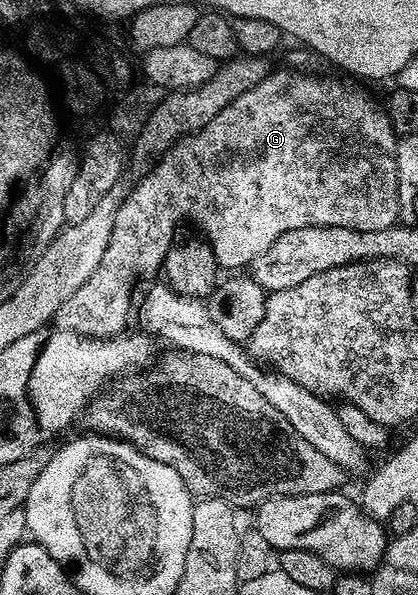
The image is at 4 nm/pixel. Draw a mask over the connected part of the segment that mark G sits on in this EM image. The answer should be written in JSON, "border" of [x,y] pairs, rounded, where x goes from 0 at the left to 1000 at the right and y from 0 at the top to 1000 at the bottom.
{"border":[[[739,118],[679,119],[646,119],[644,126],[627,131],[608,148],[572,158],[572,165],[562,165],[562,171],[553,171],[541,182],[524,185],[524,192],[514,192],[514,198],[505,198],[505,205],[495,205],[495,212],[486,212],[474,222],[459,222],[452,229],[433,230],[421,242],[411,242],[354,284],[359,289],[292,336],[285,336],[275,350],[275,373],[266,380],[261,412],[246,420],[246,434],[237,440],[227,461],[218,461],[218,467],[208,467],[208,474],[199,474],[199,481],[189,481],[189,487],[179,487],[170,503],[151,508],[151,514],[141,514],[132,533],[139,553],[187,558],[194,565],[227,571],[287,566],[301,556],[297,551],[309,545],[309,516],[318,511],[318,482],[325,481],[328,469],[335,464],[366,464],[373,457],[378,462],[388,455],[404,418],[419,408],[414,395],[421,393],[423,382],[440,370],[452,376],[464,376],[483,390],[474,392],[505,413],[522,445],[531,452],[557,450],[548,454],[577,454],[603,444],[610,434],[620,434],[620,427],[629,427],[629,420],[639,420],[639,413],[648,413],[648,407],[658,407],[663,400],[687,393],[687,387],[715,387],[734,380],[821,380],[840,387],[895,390],[897,387],[926,387],[952,375],[959,363],[955,299],[950,297],[950,237],[955,230],[940,220],[928,187],[914,176],[911,182],[902,176],[897,163],[880,161],[868,150],[852,148],[844,141],[833,141],[833,138],[844,139],[833,133],[825,136],[804,134],[797,128],[746,128],[746,119]]]}

